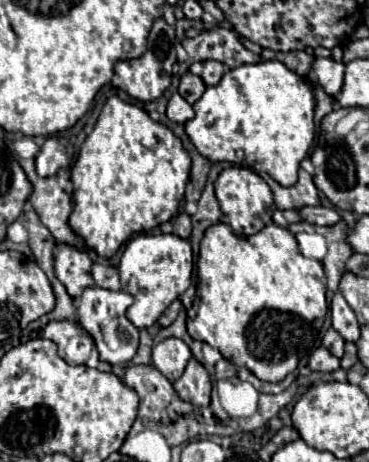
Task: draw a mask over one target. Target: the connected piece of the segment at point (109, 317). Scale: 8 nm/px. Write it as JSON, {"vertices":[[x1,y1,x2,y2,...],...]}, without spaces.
{"vertices":[[88,287,80,299,78,307,78,321,80,325,94,337,98,347,100,359,108,361,110,365,128,363,138,349,138,329,126,317,126,309,134,303,134,297,126,291,110,291,102,287]]}

